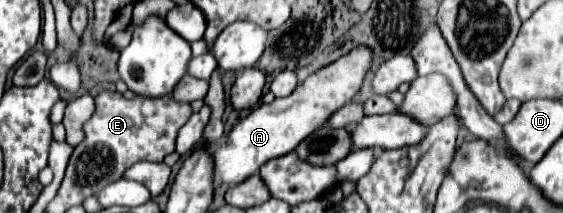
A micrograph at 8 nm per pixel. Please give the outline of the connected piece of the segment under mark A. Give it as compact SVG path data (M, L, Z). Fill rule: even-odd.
M362 44L344 54L340 60L308 76L304 82L298 84L292 94L276 98L272 104L262 104L252 110L244 120L240 120L232 128L232 132L222 140L222 146L216 146L212 152L214 170L220 182L228 186L240 184L248 176L256 174L264 162L292 152L306 136L322 128L336 110L340 110L360 92L364 78L372 68L372 56L372 50Z

